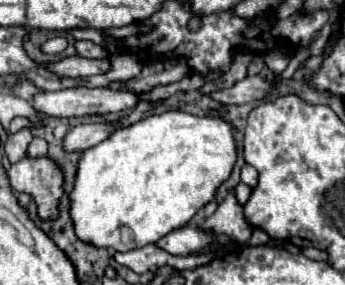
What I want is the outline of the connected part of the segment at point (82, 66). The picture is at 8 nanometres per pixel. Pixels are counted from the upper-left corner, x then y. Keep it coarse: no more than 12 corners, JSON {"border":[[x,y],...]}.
{"border":[[67,57],[49,65],[61,77],[107,73],[109,59]]}

